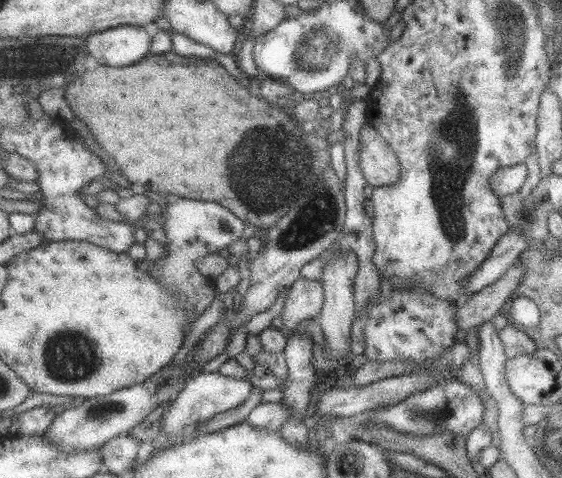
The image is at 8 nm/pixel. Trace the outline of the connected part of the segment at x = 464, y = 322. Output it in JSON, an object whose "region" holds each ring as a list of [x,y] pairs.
{"region":[[[516,262],[498,281],[474,295],[464,296],[455,311],[457,328],[468,330],[482,325],[500,313],[508,297],[518,287],[525,268]]]}

